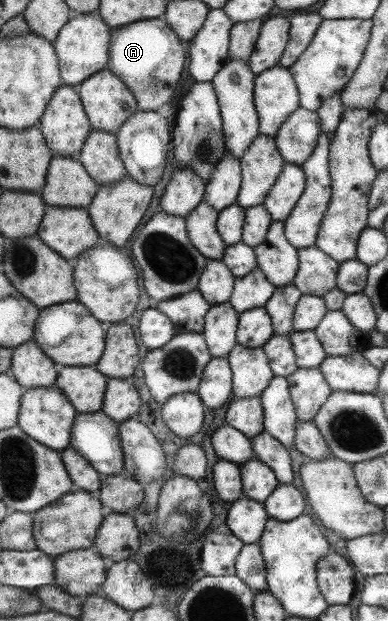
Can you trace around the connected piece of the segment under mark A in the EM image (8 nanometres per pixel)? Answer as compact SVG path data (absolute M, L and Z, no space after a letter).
M162 17L109 30L108 63L105 70L124 83L134 96L137 109L142 111L156 112L162 103L170 104L176 83L185 74L186 59L180 39Z

